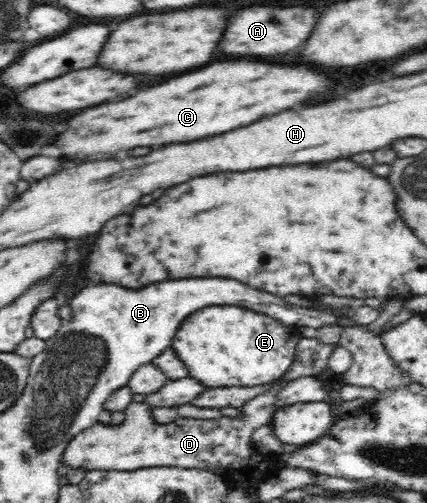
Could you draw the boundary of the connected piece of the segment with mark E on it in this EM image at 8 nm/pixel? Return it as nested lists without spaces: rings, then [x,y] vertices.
[[[211,305],[185,318],[172,341],[172,348],[187,367],[189,375],[199,379],[209,388],[231,387],[231,385],[255,387],[255,385],[273,383],[289,371],[295,357],[292,345],[297,345],[301,339],[300,331],[301,329],[296,326],[285,325],[274,317],[269,317],[264,313],[255,313],[251,309],[243,309],[243,306]]]

